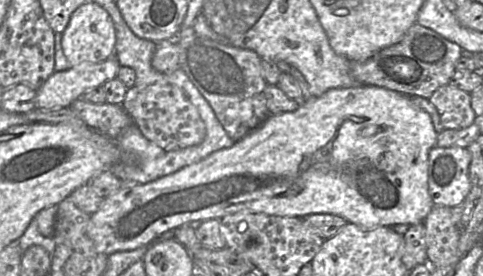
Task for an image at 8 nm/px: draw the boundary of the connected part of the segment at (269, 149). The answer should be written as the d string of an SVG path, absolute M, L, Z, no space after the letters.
M369 85L333 88L319 97L312 96L306 101L301 101L299 108L293 112L270 115L260 126L236 141L233 146L215 151L197 163L146 184L125 184L118 191L104 198L104 202L98 211L90 215L87 232L96 249L109 256L116 252L131 251L139 247L149 246L163 235L172 235L175 229L184 224L209 219L220 220L226 215L238 212L299 218L312 214L332 214L362 228L420 224L424 222L435 206L428 191L428 153L436 145L436 142L437 133L430 115L414 105L409 96L383 87Z

